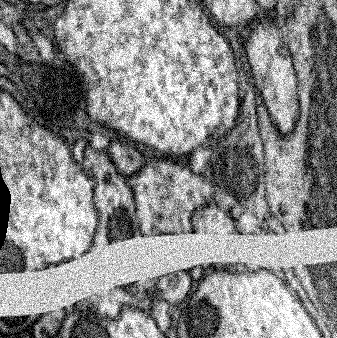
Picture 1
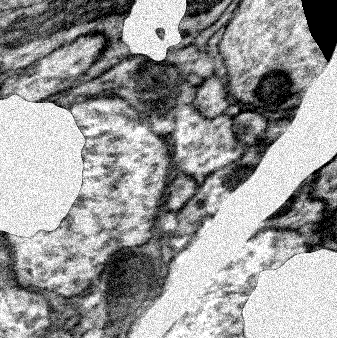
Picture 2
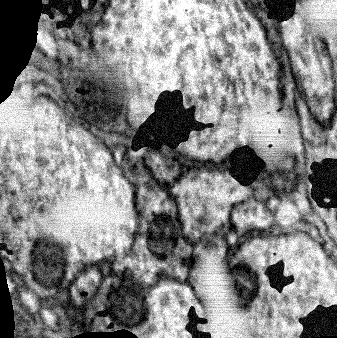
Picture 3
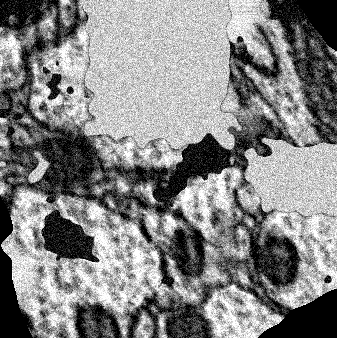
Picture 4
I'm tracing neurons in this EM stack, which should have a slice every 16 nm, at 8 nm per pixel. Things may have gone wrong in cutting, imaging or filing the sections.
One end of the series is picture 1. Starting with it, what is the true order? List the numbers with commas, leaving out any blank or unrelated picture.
1, 2, 3, 4

